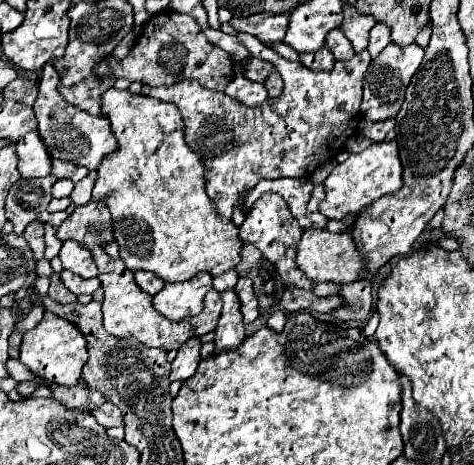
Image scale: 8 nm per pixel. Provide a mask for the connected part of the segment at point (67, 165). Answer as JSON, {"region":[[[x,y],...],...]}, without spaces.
{"region":[[[52,160],[52,174],[54,174],[56,178],[68,178],[68,180],[72,180],[72,182],[78,182],[78,180],[82,180],[82,178],[88,174],[88,170],[86,170],[84,166],[76,166],[76,164],[72,164],[72,162]]]}

